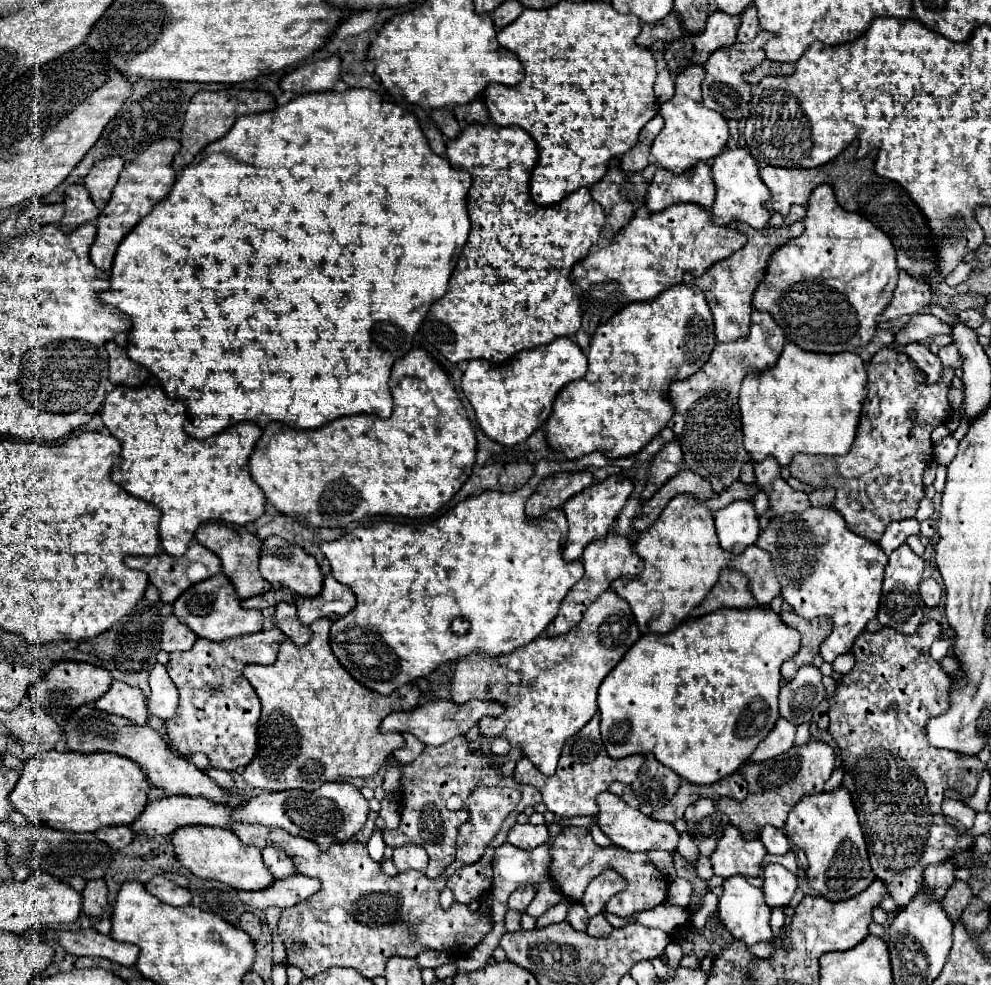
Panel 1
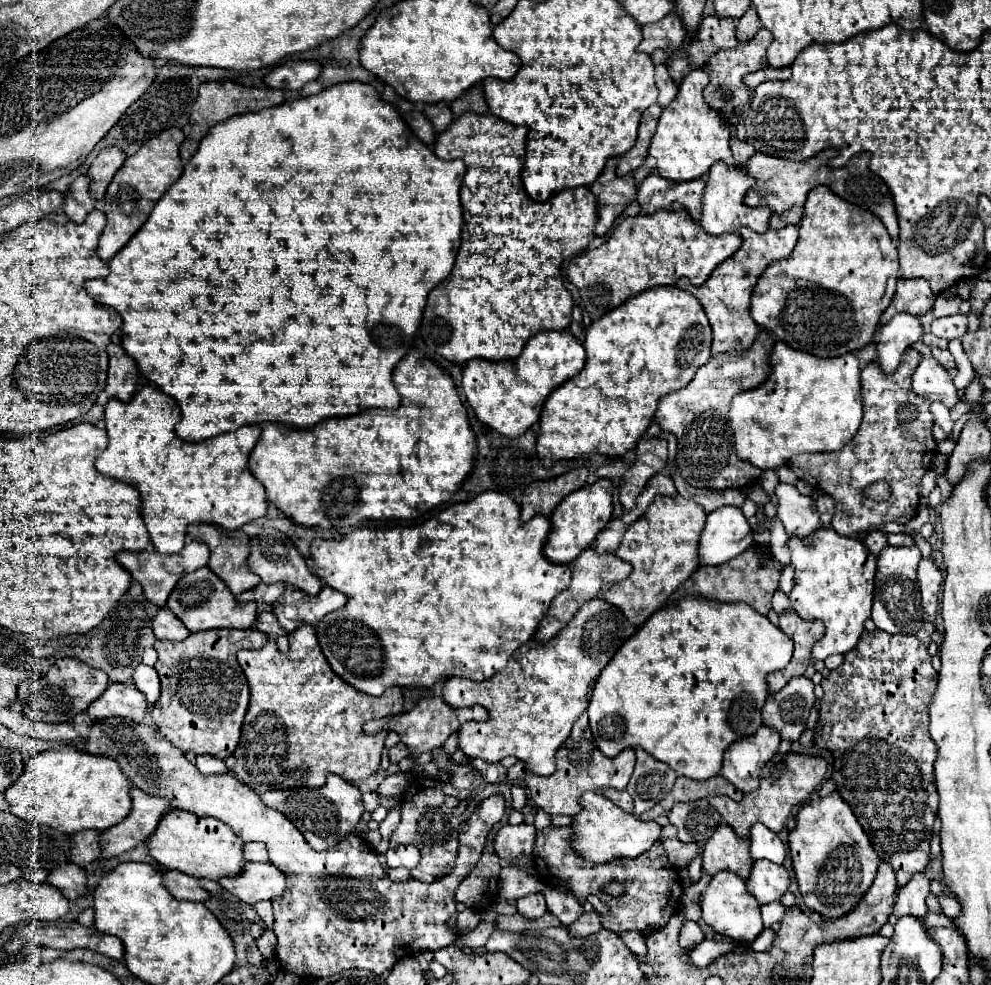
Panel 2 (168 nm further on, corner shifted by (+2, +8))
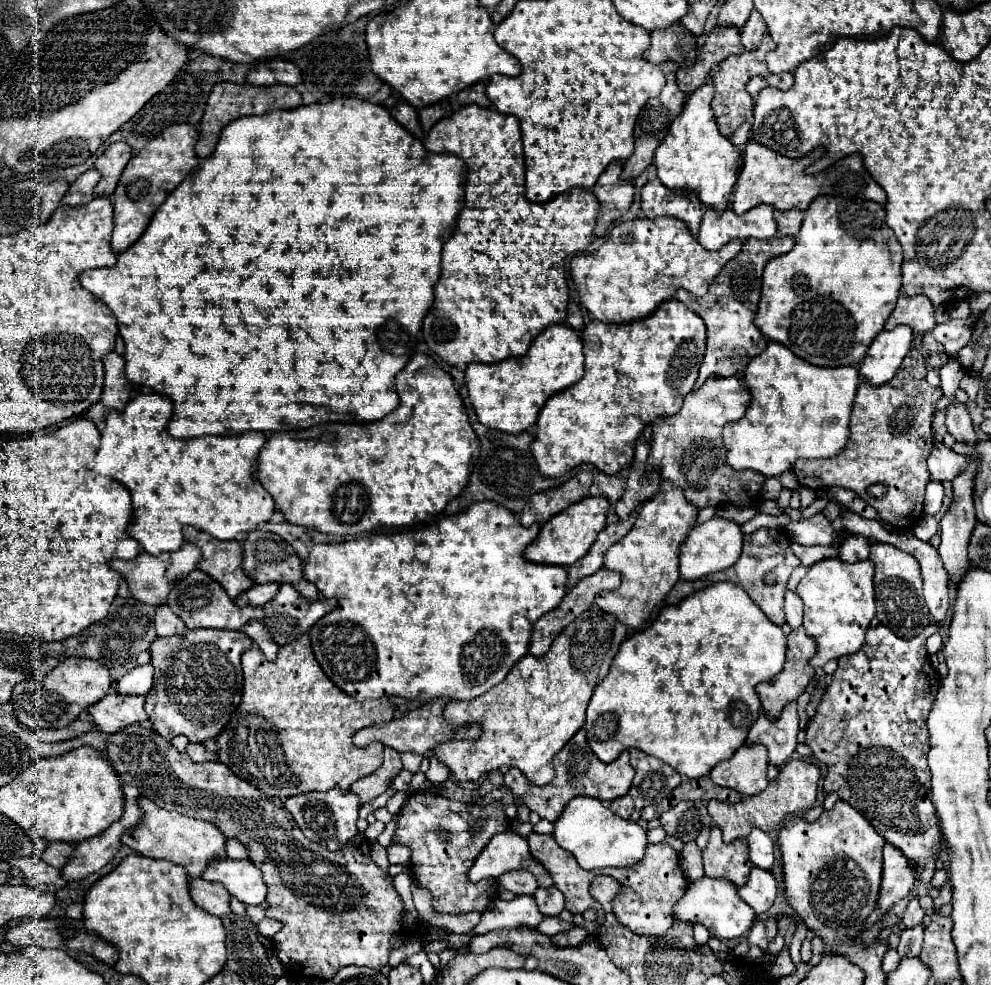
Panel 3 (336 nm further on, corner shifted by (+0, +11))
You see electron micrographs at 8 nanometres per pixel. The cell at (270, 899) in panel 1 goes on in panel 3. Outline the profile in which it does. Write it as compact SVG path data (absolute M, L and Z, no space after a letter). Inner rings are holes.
M214 860L202 874L204 880L222 882L226 890L244 904L262 904L266 900L266 884L260 868L250 860Z

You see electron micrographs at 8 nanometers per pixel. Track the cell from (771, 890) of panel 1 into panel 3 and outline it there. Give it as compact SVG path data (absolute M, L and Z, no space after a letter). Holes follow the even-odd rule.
M752 868L748 882L738 888L740 898L754 908L756 914L764 914L772 908L774 898L778 894L778 880L770 870L760 870Z

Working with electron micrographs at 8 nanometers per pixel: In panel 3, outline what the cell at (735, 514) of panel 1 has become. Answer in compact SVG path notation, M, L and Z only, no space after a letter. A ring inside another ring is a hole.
M720 516L710 518L708 522L696 526L688 534L686 542L682 544L682 548L680 548L680 576L684 580L696 580L700 576L708 576L712 572L730 568L742 552L742 542L744 542L744 532L738 522L720 518Z

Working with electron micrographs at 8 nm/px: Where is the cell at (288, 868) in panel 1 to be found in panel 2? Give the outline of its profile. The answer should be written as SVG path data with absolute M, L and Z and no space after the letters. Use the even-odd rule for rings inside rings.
M244 843L242 851L244 851L246 861L262 861L262 863L268 861L268 853L262 843Z

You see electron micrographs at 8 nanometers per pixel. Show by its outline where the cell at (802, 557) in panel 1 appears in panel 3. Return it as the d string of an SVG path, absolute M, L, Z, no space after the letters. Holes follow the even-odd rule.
M824 558L816 562L814 566L808 568L808 574L800 580L796 594L804 602L804 628L810 636L816 638L818 642L818 652L810 660L810 664L824 666L832 658L840 658L846 654L854 654L862 648L864 644L864 634L866 628L870 626L870 620L876 616L875 591L874 591L874 563L872 560L862 560L854 564L846 564L840 558Z

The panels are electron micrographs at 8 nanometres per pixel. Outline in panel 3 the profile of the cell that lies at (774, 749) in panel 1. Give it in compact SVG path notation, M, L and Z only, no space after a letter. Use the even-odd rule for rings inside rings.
M742 744L732 758L712 768L710 778L744 796L760 794L768 786L768 750L764 750L764 746Z

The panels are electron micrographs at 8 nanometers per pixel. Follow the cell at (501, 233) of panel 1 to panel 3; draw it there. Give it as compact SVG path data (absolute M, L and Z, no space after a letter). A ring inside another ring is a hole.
M470 104L452 116L442 118L430 130L424 146L430 152L456 154L468 166L466 208L458 216L456 234L452 234L442 250L442 276L434 288L434 308L430 308L424 318L424 340L444 362L452 366L470 362L490 364L510 356L522 356L546 326L566 322L566 260L584 252L592 242L592 230L600 204L596 196L584 188L568 190L566 194L558 194L554 200L544 204L530 202L524 192L520 120L492 108L484 110Z

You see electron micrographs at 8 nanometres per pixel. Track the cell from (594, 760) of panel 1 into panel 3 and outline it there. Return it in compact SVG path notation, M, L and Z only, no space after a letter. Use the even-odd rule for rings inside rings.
M580 728L576 732L576 736L572 740L566 742L566 746L554 756L554 768L556 768L556 776L550 784L546 786L536 786L532 782L528 782L524 778L524 774L516 768L510 768L504 776L504 782L510 786L514 798L520 798L530 810L538 812L542 818L546 820L556 820L560 818L564 806L576 798L576 796L592 796L598 800L614 800L620 798L624 794L628 794L630 786L632 786L632 778L634 778L634 770L630 766L630 756L628 750L622 752L614 762L604 764L596 758L596 754L592 754L592 748L588 746L586 740L586 732L584 728Z

